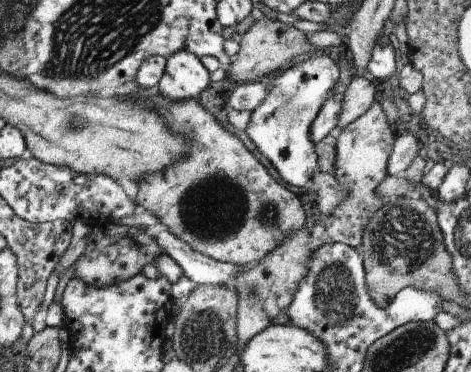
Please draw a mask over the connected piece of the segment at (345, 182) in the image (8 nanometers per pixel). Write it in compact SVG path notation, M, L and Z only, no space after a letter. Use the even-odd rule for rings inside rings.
M378 99L365 113L337 132L333 174L348 194L329 215L322 216L320 223L325 226L328 240L355 248L362 244L368 223L385 201L385 197L380 197L375 191L388 175L388 159L399 133L394 134Z

